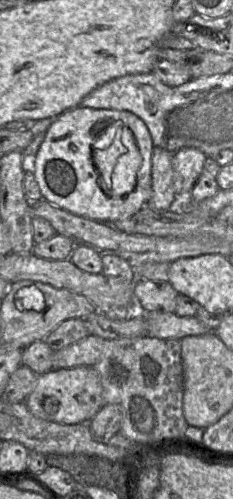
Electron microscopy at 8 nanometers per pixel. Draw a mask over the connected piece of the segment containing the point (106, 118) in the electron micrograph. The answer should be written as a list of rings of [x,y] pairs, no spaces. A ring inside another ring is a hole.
[[[77,106],[55,119],[29,167],[34,172],[42,200],[74,215],[112,225],[115,221],[131,217],[148,205],[152,194],[153,148],[146,124],[132,112]],[[114,121],[121,121],[132,131],[142,157],[134,190],[121,197],[111,197],[104,193],[92,158],[93,134],[95,135],[98,127],[105,127]]]

